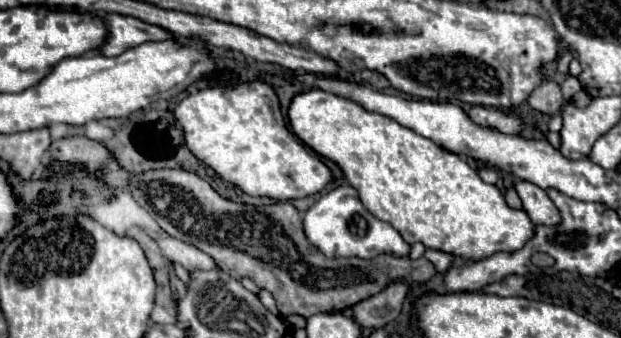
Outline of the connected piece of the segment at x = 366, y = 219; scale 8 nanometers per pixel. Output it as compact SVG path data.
M338 186L324 194L304 214L304 234L312 246L316 246L328 258L376 258L378 254L408 256L410 244L388 224L374 218L360 202L358 192L352 186Z

